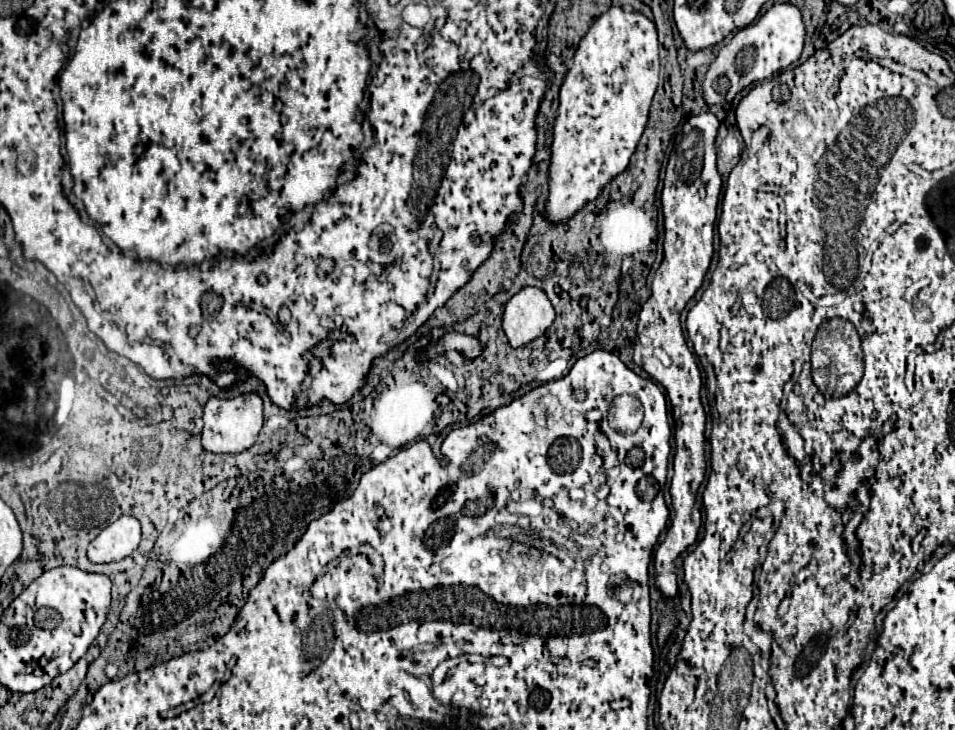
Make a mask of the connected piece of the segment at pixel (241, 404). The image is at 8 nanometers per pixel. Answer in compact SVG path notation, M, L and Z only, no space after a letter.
M210 397L210 401L204 407L204 429L202 429L202 447L210 453L242 453L250 449L256 443L256 437L262 429L262 399L260 397L236 397L236 399L216 399Z

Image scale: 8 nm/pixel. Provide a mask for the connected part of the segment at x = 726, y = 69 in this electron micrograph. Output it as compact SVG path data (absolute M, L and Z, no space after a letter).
M774 3L764 15L754 23L736 31L728 45L724 45L716 59L710 63L708 73L702 83L706 103L726 103L730 91L730 101L736 93L748 87L752 81L762 81L772 77L778 71L788 69L794 61L800 59L804 47L804 23L798 7L790 3Z

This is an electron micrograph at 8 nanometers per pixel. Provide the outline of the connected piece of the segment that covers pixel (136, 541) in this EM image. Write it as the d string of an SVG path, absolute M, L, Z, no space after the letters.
M124 515L110 527L106 527L90 545L88 559L92 563L112 563L128 557L140 545L138 519Z

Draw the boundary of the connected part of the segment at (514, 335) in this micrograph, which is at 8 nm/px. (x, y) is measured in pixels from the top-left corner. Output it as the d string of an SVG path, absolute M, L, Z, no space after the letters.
M524 287L506 303L504 331L512 347L522 347L542 335L554 321L556 313L538 287Z

